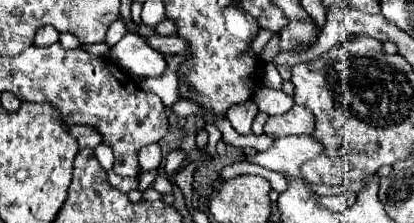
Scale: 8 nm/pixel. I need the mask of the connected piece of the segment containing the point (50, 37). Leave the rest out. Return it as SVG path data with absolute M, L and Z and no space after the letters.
M40 27L36 31L36 37L34 37L36 47L48 47L48 45L52 45L56 41L58 41L58 31L54 27Z

